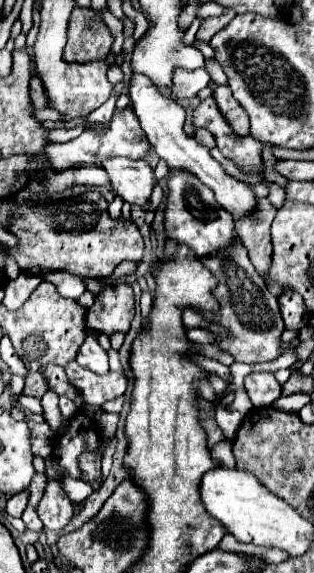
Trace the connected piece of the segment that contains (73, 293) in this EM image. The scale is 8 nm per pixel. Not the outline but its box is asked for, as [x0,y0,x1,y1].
[44,270,86,300]

